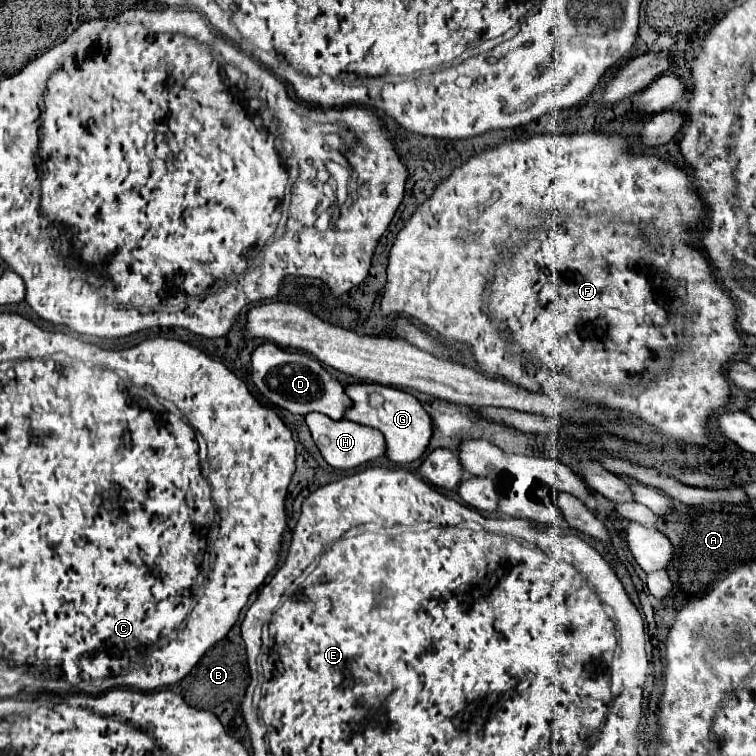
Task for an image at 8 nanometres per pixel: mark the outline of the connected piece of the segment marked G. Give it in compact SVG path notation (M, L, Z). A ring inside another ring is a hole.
M355 382L345 386L345 394L351 398L351 406L345 410L345 418L363 426L371 426L379 430L385 438L385 456L397 464L413 462L423 456L429 438L431 438L431 418L423 410L423 406L417 402L415 396L397 390L393 386L381 386L381 384L367 384L367 382ZM369 392L379 392L385 402L381 408L371 408L367 402Z

